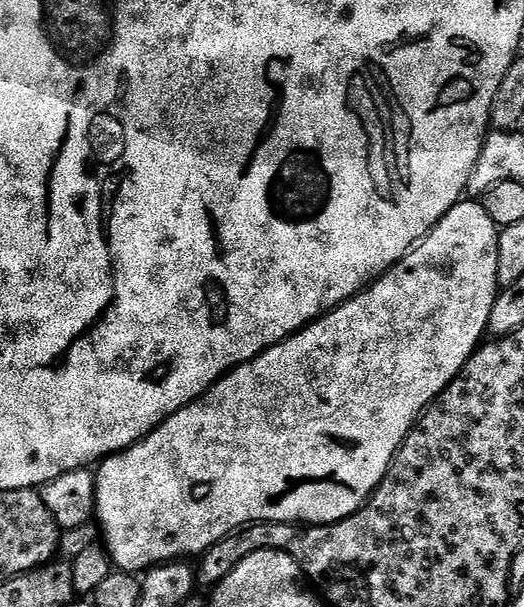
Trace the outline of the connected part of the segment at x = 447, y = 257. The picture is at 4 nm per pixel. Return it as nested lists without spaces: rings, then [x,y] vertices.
[[[460,200],[442,220],[433,227],[422,242],[411,247],[411,251],[393,268],[384,272],[367,289],[343,302],[323,317],[286,338],[284,342],[271,346],[253,360],[231,370],[202,394],[195,402],[169,416],[146,438],[128,450],[120,450],[100,461],[97,466],[97,504],[95,512],[105,549],[111,561],[120,570],[146,572],[152,566],[164,562],[190,559],[190,554],[202,556],[207,549],[226,534],[234,534],[252,522],[290,522],[328,526],[346,518],[352,518],[371,499],[371,494],[387,474],[395,453],[407,438],[411,427],[419,421],[419,415],[430,406],[431,401],[459,377],[463,365],[471,359],[477,347],[484,341],[489,330],[489,316],[493,312],[495,295],[499,293],[497,276],[497,244],[500,227],[485,212],[482,201]]]

